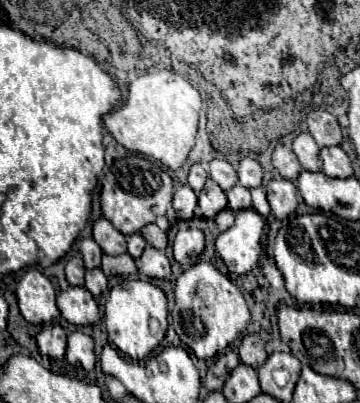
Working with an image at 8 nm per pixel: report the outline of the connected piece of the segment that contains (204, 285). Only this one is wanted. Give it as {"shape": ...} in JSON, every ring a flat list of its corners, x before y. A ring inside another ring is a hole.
{"shape":[[200,261,184,271,176,279,176,305,172,311,172,325,198,359,212,359,224,351,232,341,236,341,250,321,248,305,240,289,224,277,212,263]]}

